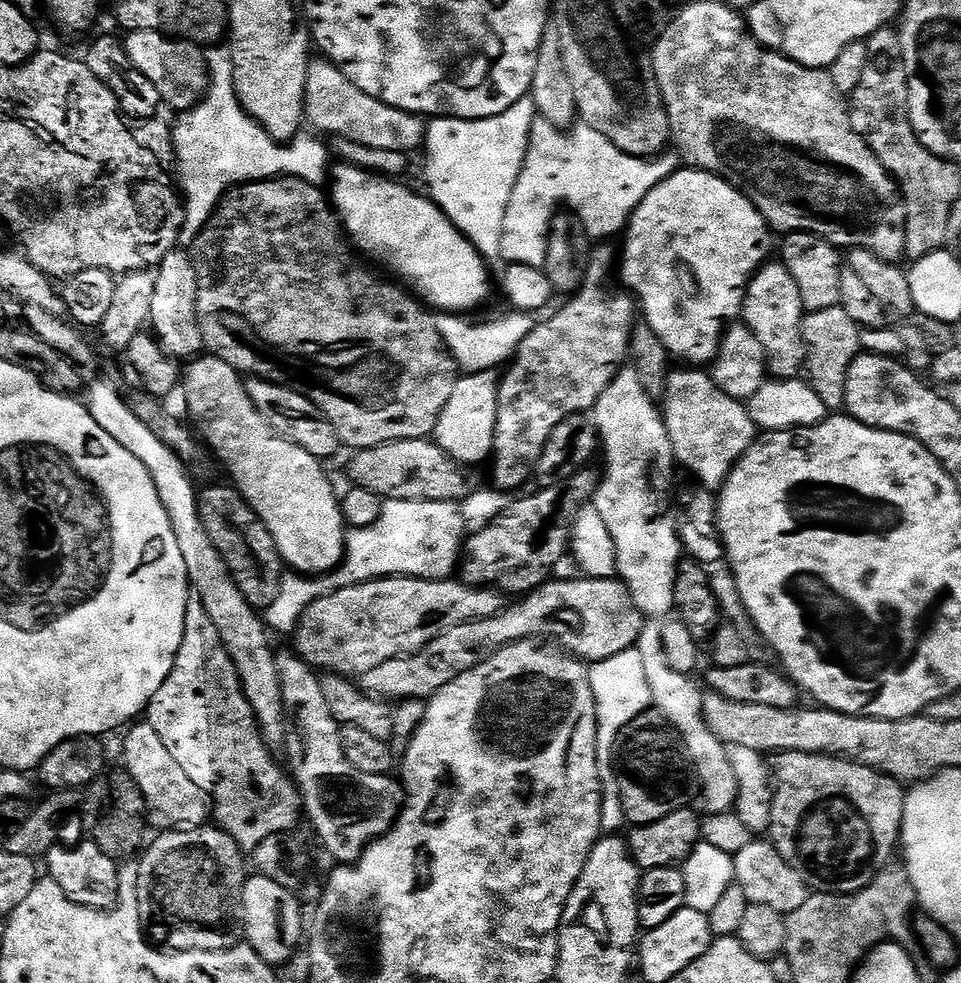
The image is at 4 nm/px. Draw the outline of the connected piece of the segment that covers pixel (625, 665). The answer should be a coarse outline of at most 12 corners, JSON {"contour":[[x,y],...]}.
{"contour":[[642,654],[592,664],[601,829],[625,827],[612,747],[652,708]]}

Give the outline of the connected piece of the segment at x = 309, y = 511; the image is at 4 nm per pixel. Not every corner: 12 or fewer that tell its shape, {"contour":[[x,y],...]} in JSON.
{"contour":[[216,356],[183,369],[189,414],[301,576],[346,525],[325,465],[256,412]]}

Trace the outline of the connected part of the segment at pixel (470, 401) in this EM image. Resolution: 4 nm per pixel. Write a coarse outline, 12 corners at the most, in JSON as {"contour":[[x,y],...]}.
{"contour":[[495,371],[461,375],[434,442],[461,466],[489,459]]}

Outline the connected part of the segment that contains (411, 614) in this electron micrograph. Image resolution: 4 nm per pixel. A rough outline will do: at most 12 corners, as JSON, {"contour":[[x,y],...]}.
{"contour":[[456,578],[347,584],[302,614],[294,651],[324,674],[422,650],[494,618],[505,593]]}

